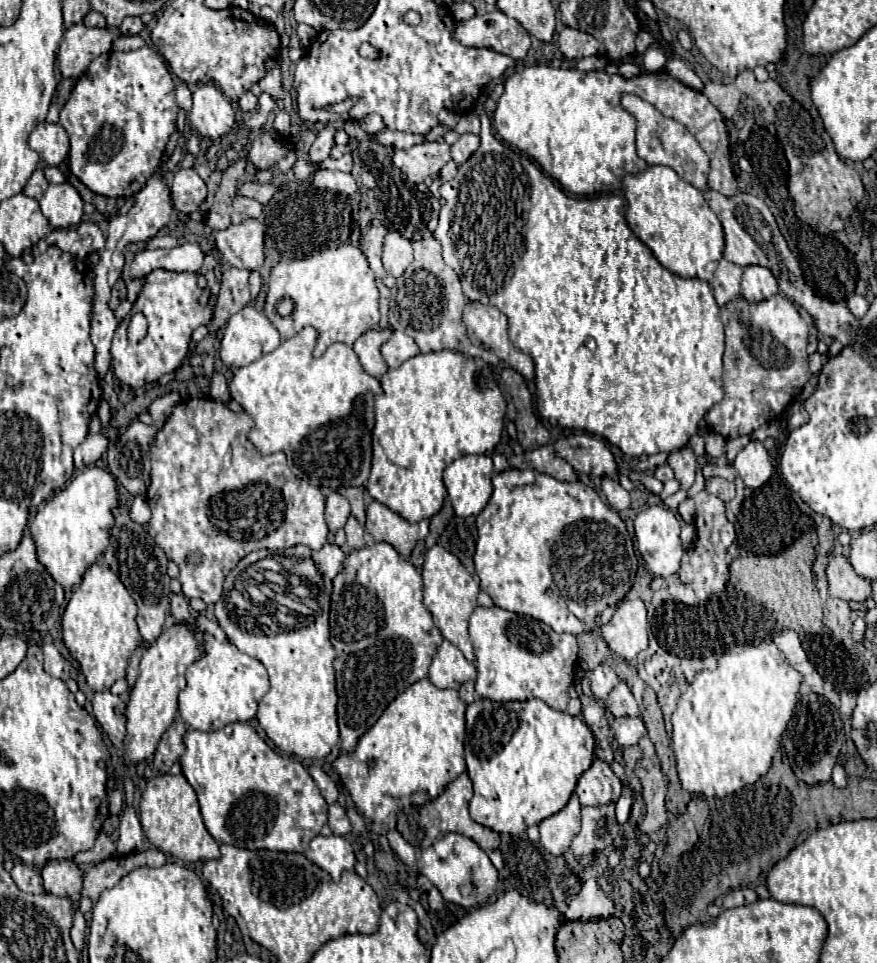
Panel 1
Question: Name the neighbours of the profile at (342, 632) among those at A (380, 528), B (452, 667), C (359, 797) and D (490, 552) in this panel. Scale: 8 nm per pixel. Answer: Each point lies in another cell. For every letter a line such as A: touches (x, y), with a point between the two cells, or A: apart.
A: touches (392, 547)
B: touches (432, 658)
C: touches (380, 715)
D: apart

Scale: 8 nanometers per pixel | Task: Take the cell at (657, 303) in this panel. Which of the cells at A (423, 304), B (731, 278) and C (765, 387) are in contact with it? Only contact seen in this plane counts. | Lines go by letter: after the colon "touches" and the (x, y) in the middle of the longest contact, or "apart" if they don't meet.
A: touches (450, 266)
B: touches (713, 294)
C: touches (722, 365)

